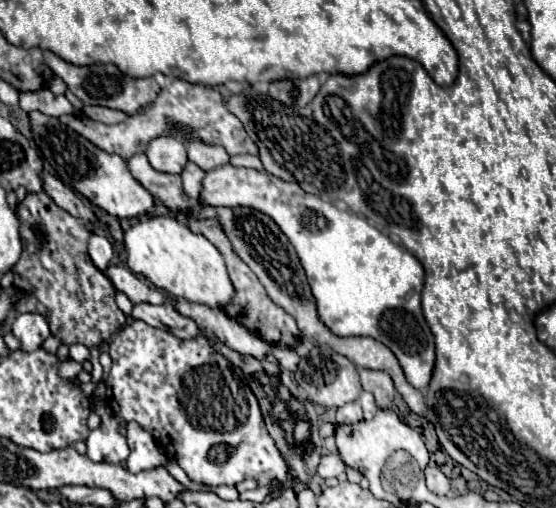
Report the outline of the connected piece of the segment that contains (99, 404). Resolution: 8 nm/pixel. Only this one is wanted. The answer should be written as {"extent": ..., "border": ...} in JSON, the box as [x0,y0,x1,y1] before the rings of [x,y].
{"extent":[87,400,129,464],"border":[[[95,400],[93,410],[101,416],[101,426],[91,430],[87,438],[87,458],[93,462],[121,464],[129,458],[129,446],[125,436],[119,434],[117,418],[103,400]]]}

